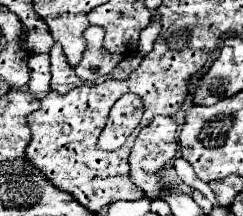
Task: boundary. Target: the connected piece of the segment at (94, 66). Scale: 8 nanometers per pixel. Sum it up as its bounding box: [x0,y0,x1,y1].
[75,26,123,82]

